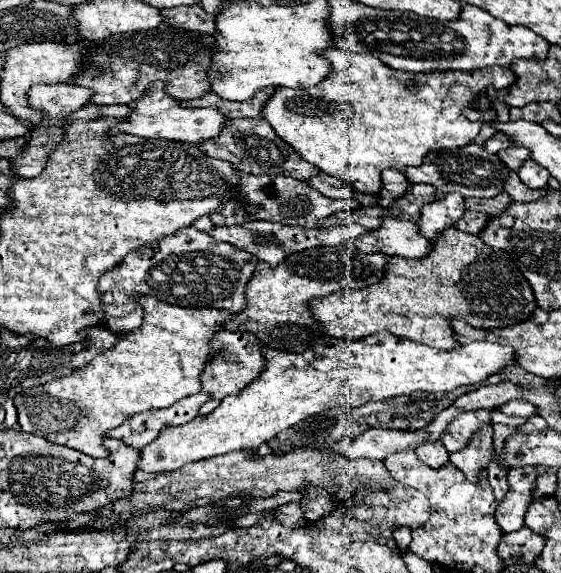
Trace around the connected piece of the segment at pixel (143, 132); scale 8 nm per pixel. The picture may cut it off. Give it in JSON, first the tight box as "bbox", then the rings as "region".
{"bbox":[116,83,228,143],"region":[[[154,83],[152,95],[144,95],[144,99],[138,99],[134,103],[132,115],[128,115],[120,125],[116,125],[116,131],[124,131],[130,135],[146,137],[146,139],[170,139],[170,141],[184,141],[184,143],[202,143],[208,139],[214,139],[222,133],[222,129],[228,125],[228,117],[216,109],[196,109],[196,107],[184,107],[178,99],[166,93],[166,83]]]}

